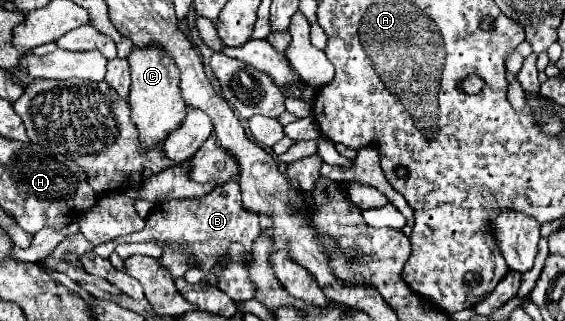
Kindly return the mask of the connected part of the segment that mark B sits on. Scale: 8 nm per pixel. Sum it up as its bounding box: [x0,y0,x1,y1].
[94,181,260,275]

